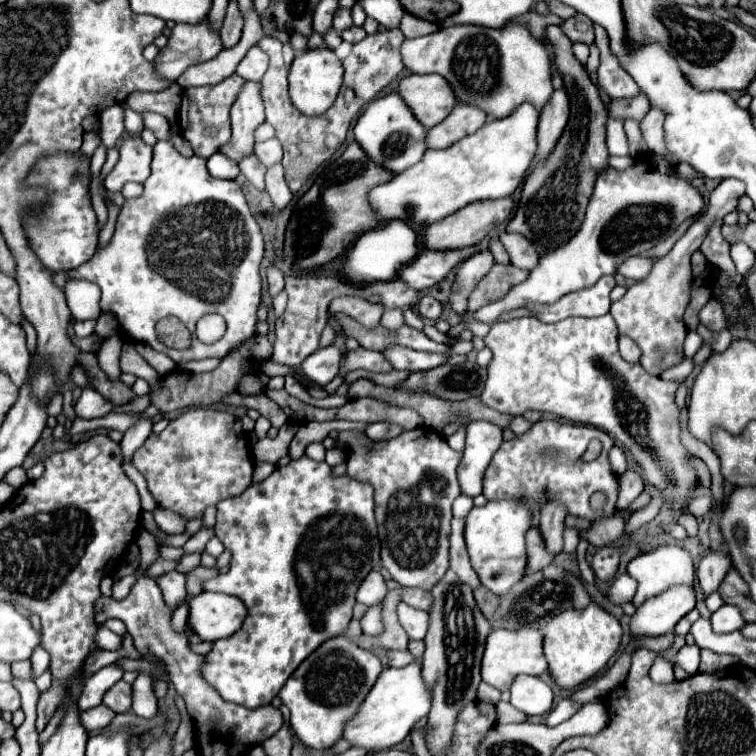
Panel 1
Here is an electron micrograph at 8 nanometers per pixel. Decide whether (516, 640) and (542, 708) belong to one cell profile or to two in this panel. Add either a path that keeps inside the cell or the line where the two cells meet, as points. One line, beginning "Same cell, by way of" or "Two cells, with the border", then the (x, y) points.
Two cells, with the border (509, 691), (512, 682), (518, 676), (530, 675), (540, 677)

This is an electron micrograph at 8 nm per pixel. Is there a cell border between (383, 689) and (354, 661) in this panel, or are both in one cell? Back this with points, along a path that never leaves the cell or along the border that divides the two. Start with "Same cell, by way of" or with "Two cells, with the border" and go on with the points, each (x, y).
Two cells, with the border (341, 738), (345, 723), (351, 720), (352, 716), (355, 716), (360, 704), (376, 683), (383, 669)

